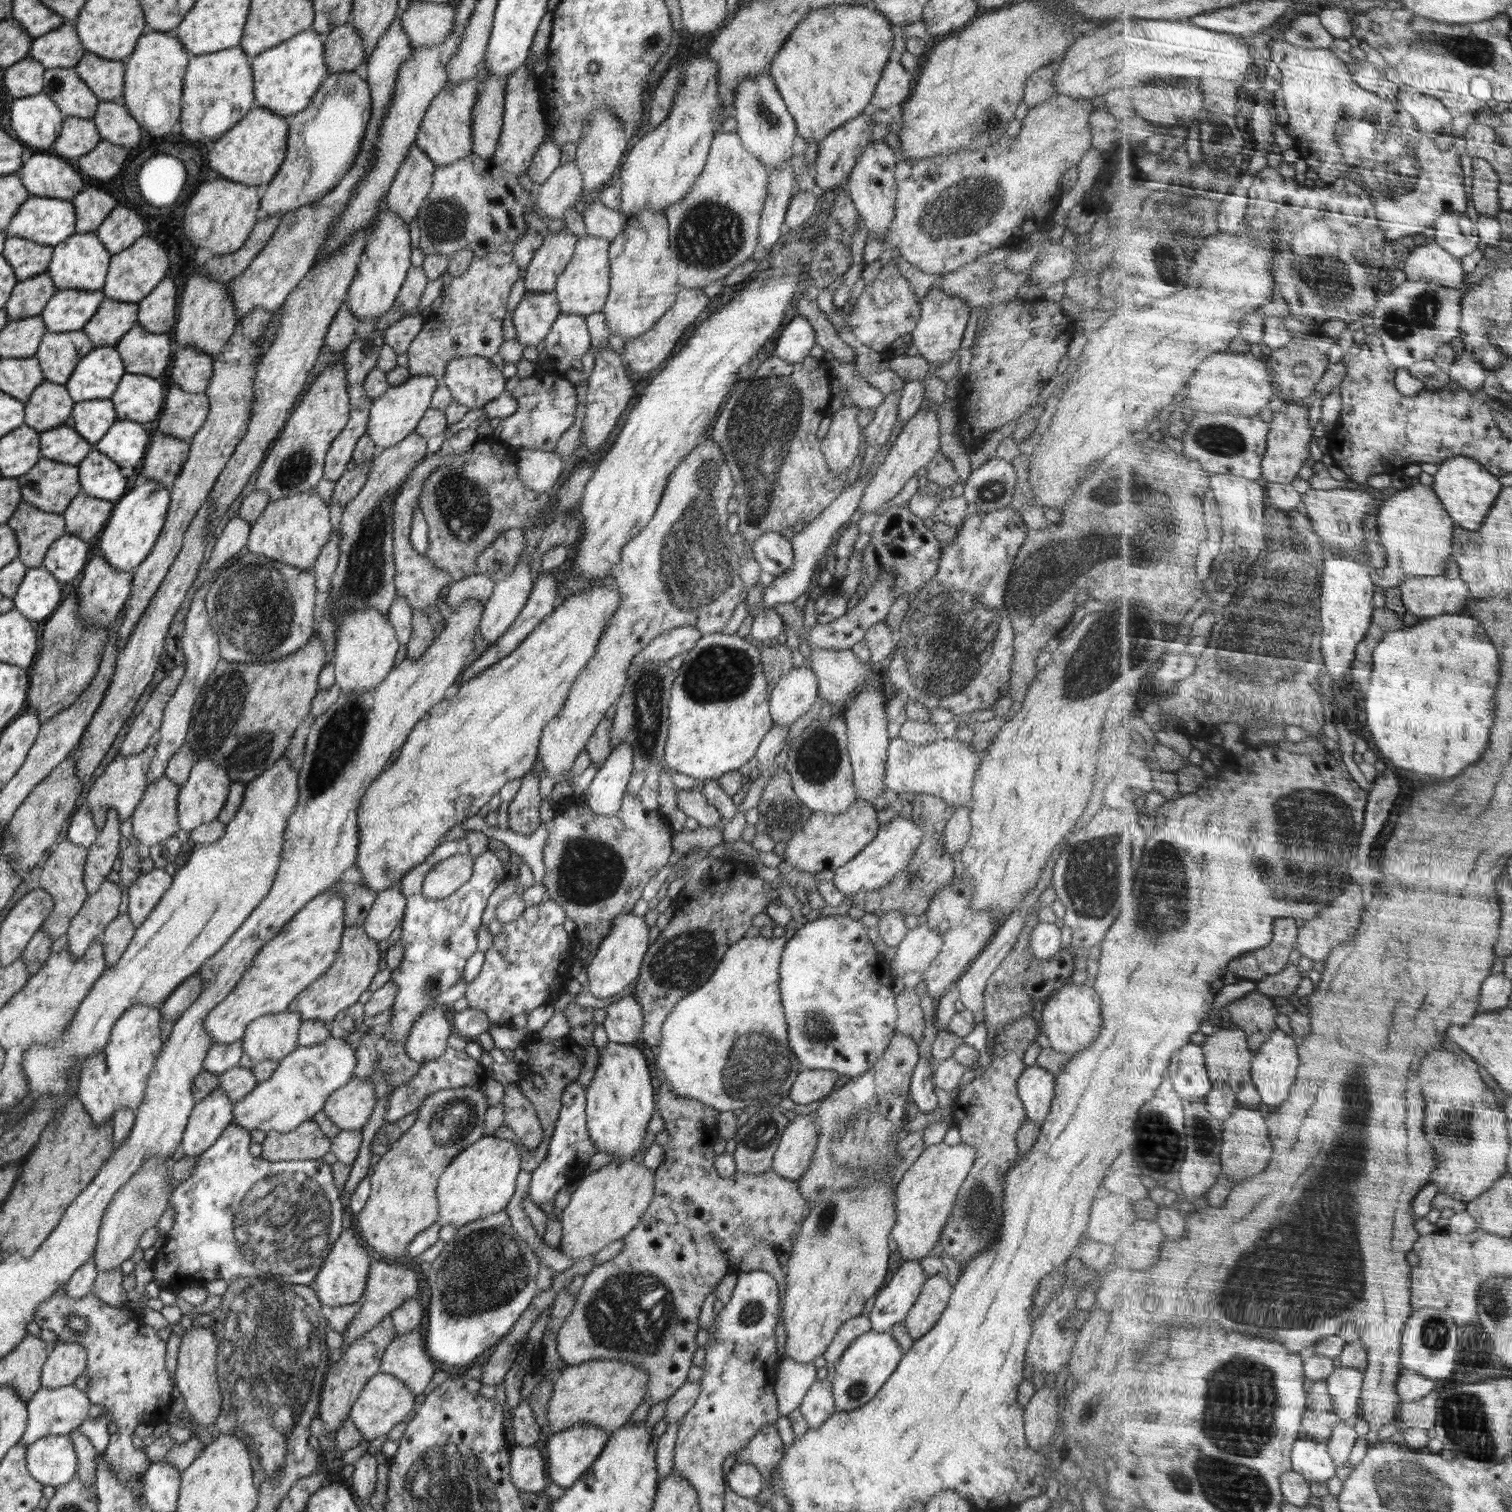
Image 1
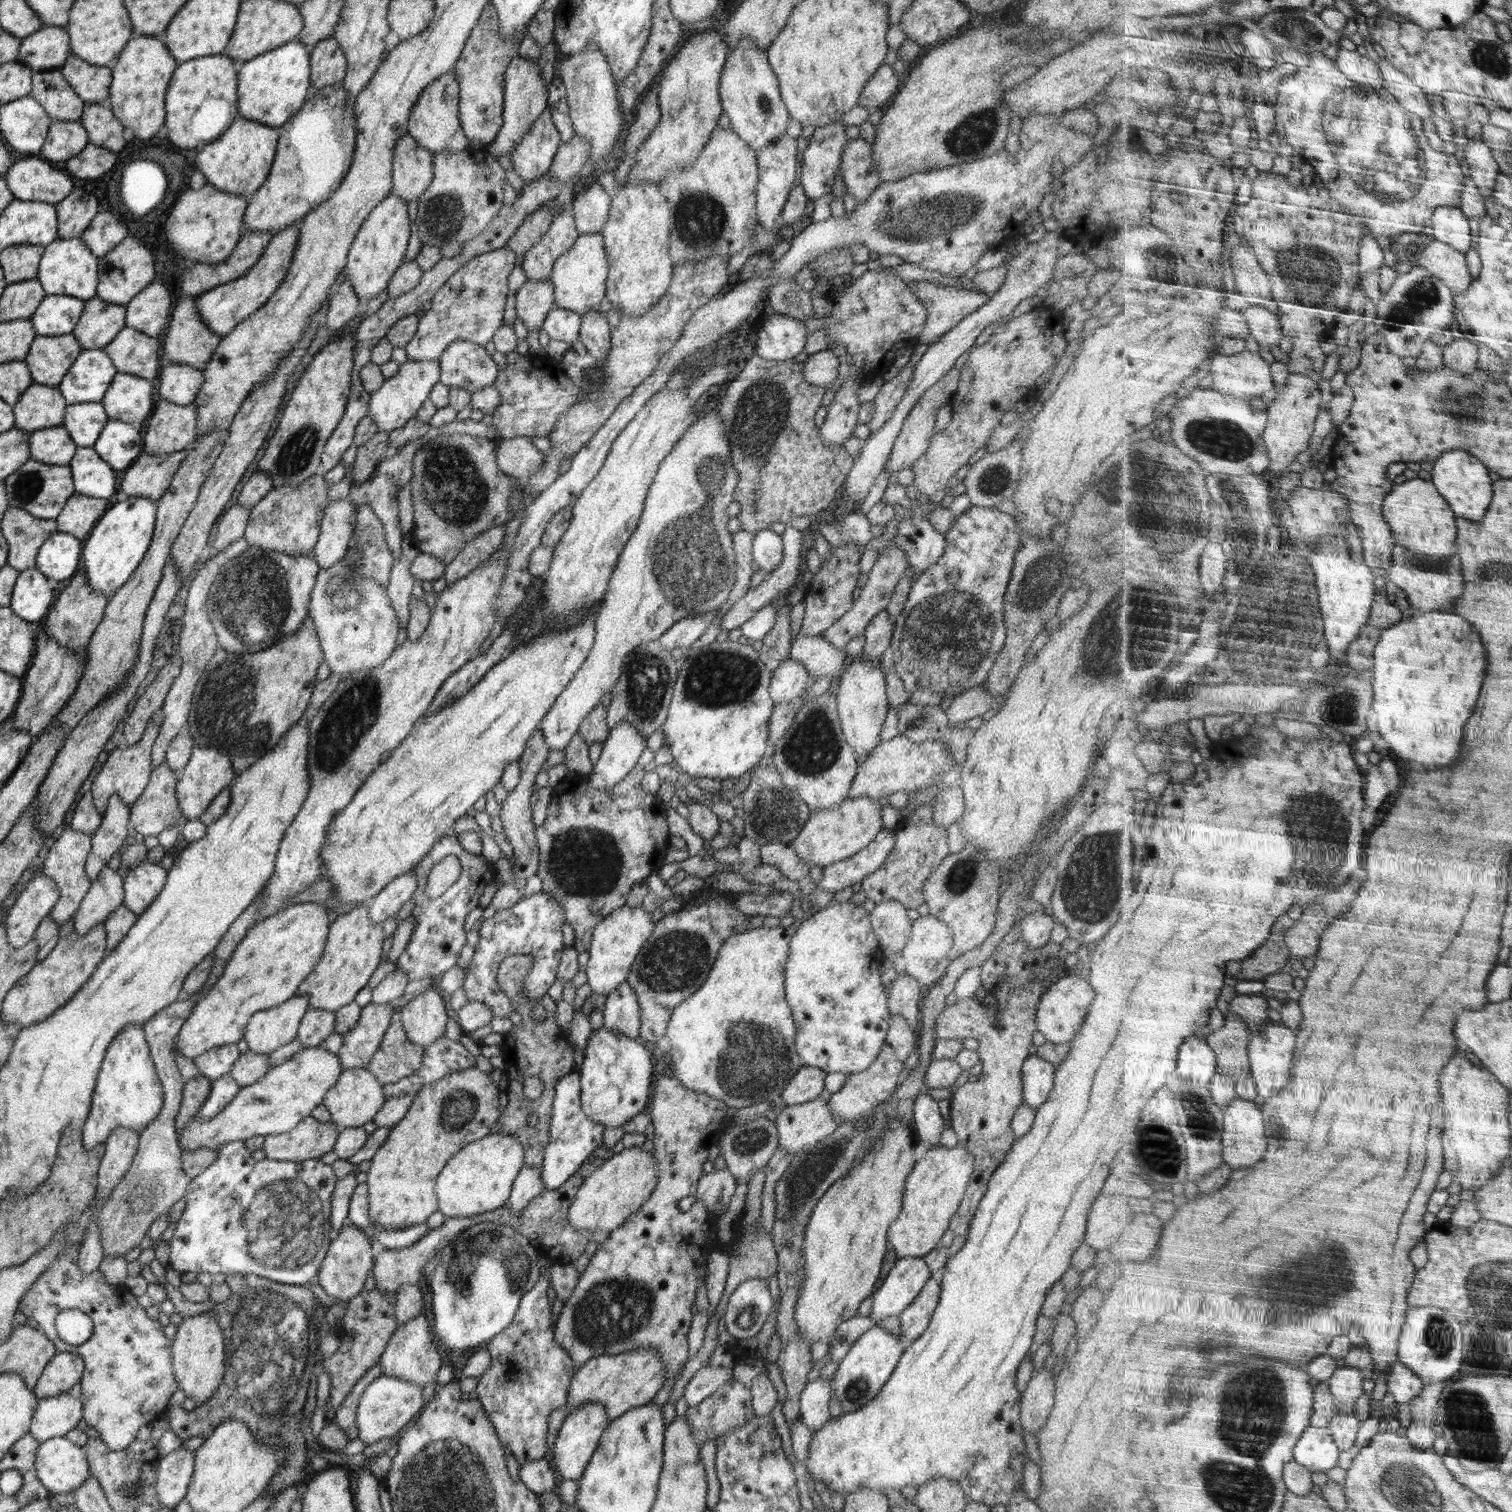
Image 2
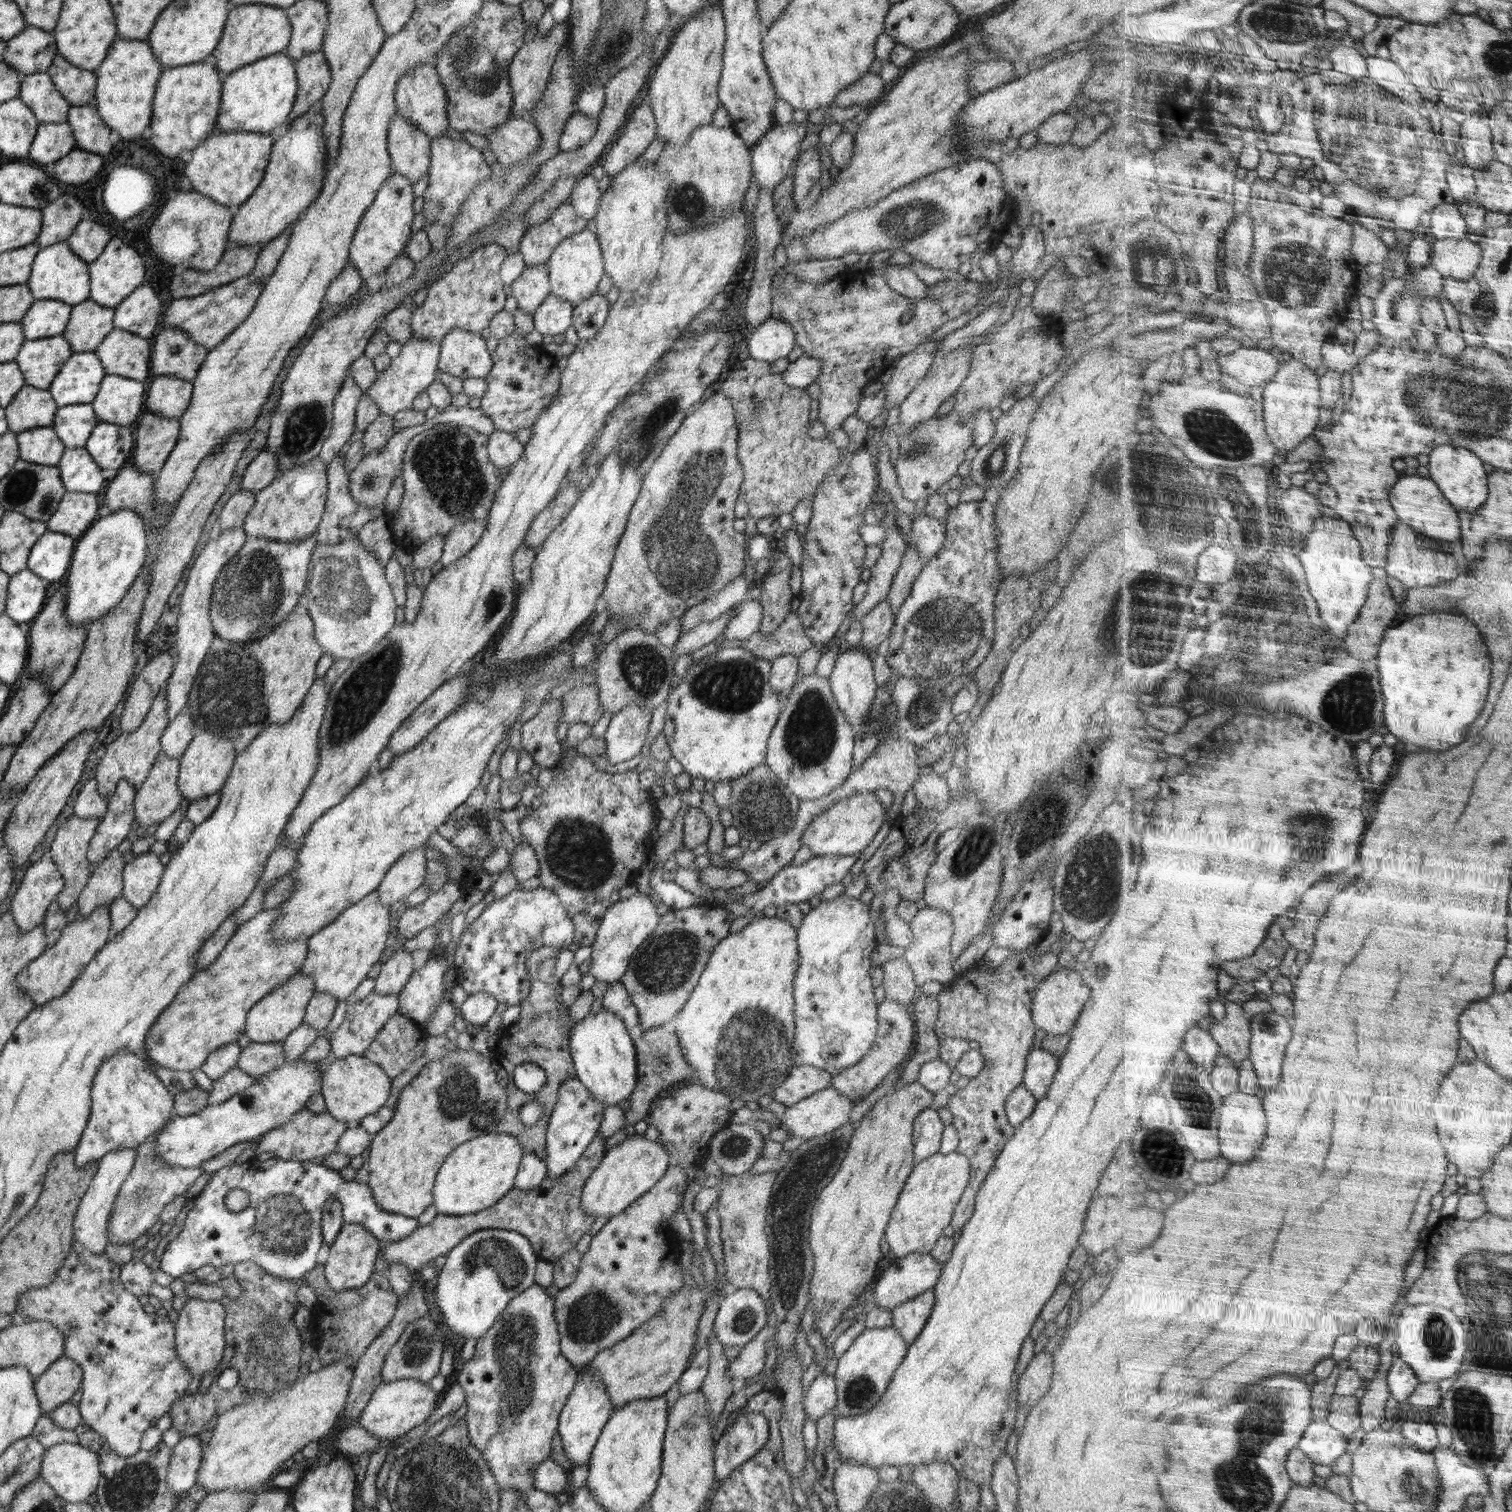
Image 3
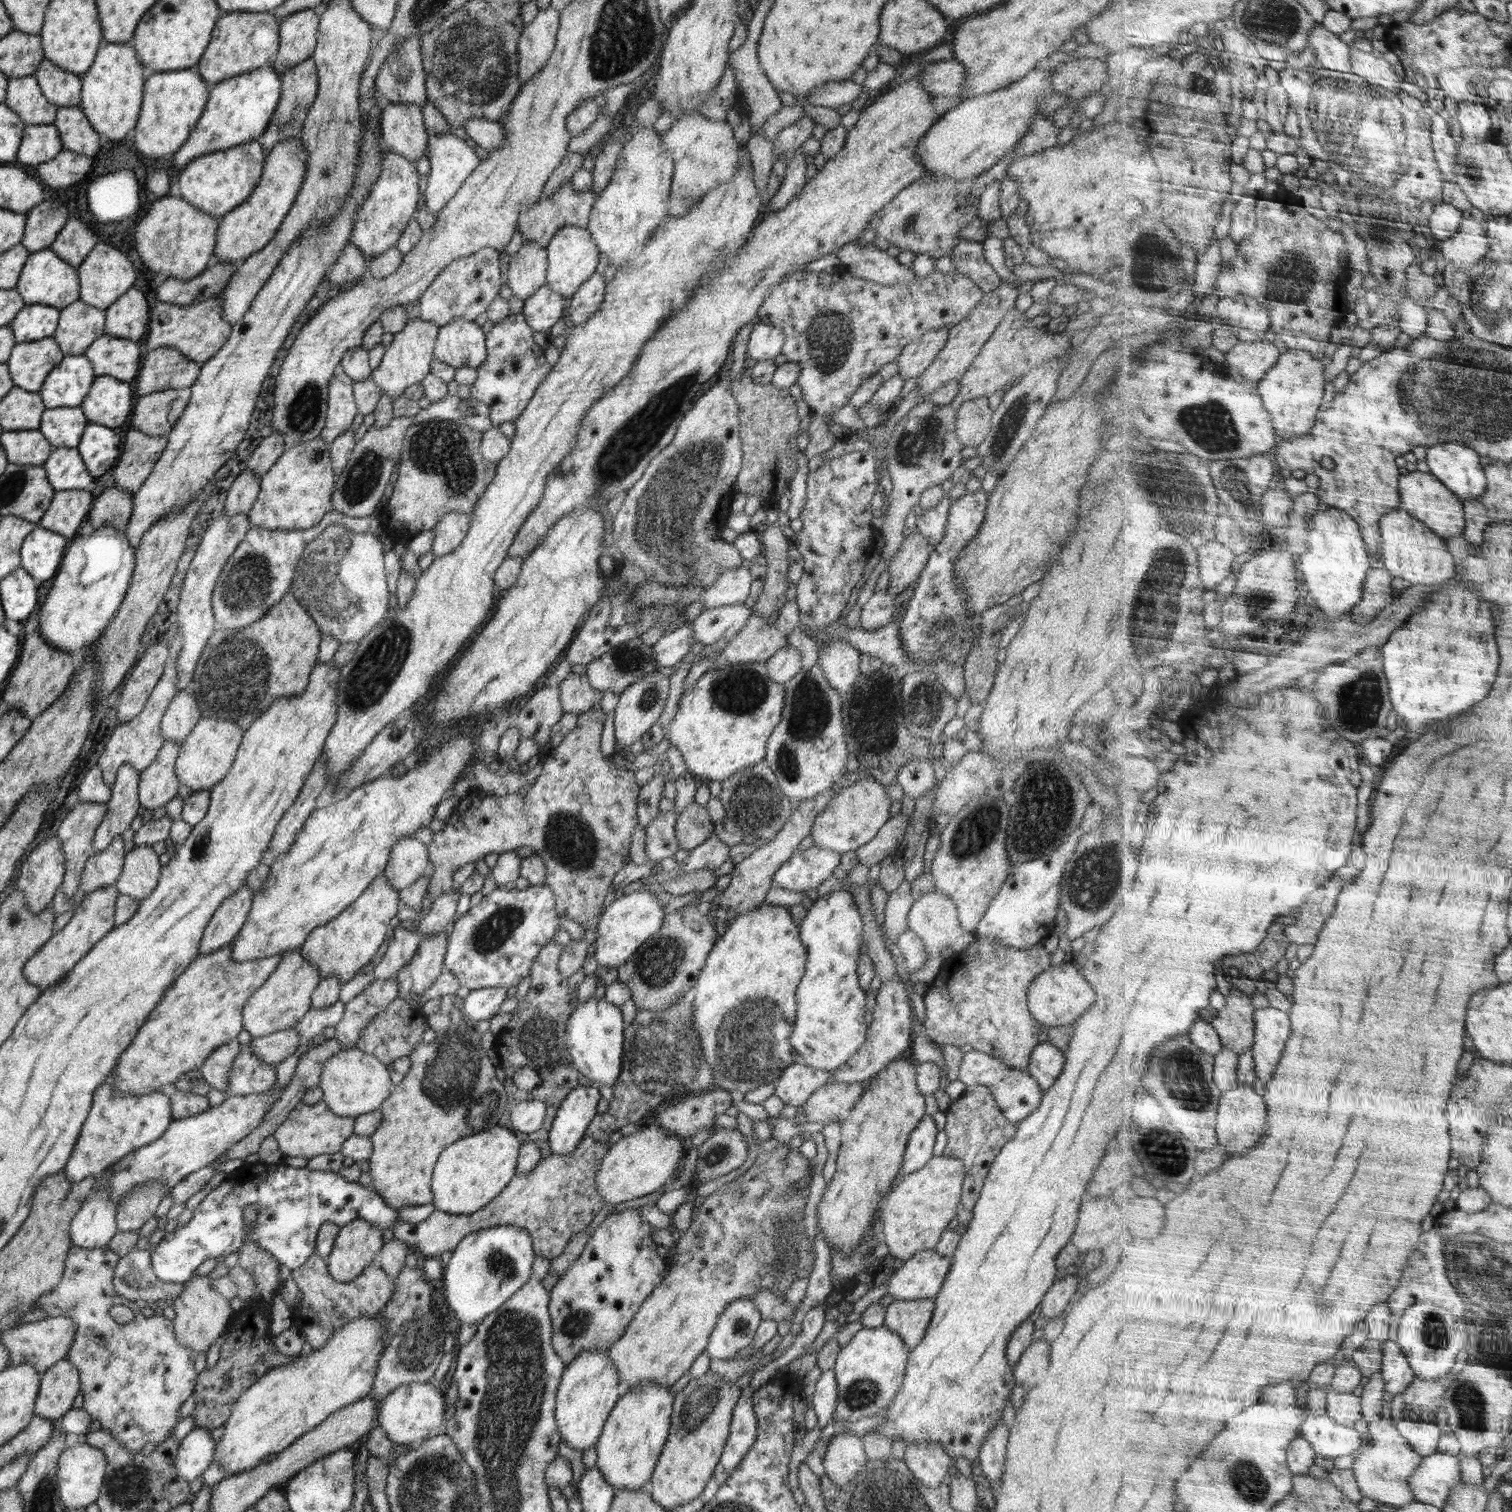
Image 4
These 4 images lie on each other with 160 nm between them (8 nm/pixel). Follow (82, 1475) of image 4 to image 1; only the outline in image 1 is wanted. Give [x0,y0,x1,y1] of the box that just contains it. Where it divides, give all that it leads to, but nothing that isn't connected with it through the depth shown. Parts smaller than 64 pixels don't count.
[27,1435,77,1487]

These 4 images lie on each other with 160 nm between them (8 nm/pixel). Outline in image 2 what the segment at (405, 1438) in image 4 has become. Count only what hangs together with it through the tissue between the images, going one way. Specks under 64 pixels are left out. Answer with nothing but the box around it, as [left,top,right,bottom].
[357,1375,424,1444]

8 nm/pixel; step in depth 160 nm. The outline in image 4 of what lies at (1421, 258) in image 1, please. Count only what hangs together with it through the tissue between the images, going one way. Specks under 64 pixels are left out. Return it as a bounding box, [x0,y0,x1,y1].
[1437,215,1491,269]

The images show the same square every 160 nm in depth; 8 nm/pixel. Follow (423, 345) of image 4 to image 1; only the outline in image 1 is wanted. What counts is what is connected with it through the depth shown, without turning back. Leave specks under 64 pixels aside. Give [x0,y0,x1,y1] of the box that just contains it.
[366,375,437,450]

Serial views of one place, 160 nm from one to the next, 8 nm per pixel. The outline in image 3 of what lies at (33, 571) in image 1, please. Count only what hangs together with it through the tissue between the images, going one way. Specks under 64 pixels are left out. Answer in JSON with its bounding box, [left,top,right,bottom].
[5,568,46,634]

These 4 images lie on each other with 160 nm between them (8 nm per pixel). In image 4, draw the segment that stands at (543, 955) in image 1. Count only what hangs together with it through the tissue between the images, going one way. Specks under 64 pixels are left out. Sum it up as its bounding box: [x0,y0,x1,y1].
[443,884,560,990]

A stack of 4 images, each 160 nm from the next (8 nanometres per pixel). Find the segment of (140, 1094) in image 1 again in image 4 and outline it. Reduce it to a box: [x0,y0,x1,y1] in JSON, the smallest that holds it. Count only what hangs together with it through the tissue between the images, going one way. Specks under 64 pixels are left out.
[63,1073,173,1182]

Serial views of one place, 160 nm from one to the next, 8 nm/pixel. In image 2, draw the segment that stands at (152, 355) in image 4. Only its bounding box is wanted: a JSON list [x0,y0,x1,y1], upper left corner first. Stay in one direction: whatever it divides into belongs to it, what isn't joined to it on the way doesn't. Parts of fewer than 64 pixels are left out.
[162,295,222,370]

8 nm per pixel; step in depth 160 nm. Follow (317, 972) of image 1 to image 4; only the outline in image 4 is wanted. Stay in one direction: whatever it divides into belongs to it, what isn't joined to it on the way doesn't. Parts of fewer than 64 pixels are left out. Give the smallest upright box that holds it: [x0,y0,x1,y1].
[112,943,281,1095]

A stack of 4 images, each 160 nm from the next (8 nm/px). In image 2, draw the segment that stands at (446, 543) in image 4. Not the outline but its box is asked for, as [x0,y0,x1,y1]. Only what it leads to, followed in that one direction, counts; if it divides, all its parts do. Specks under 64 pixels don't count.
[432,524,506,594]

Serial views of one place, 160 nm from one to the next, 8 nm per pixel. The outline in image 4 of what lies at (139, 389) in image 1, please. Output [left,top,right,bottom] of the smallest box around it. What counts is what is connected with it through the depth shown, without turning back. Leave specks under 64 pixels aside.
[81,376,135,430]

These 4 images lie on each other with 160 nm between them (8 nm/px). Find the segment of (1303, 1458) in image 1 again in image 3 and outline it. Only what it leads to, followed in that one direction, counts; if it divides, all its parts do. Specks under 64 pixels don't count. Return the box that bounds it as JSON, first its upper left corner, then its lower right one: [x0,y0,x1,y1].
[1299,1420,1350,1465]

